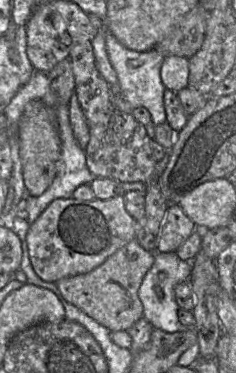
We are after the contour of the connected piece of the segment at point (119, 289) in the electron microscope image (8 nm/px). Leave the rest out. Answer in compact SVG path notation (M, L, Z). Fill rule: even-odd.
M135 238L92 271L62 278L56 284L66 301L111 332L127 331L143 317L139 288L154 260L155 253L144 249Z

